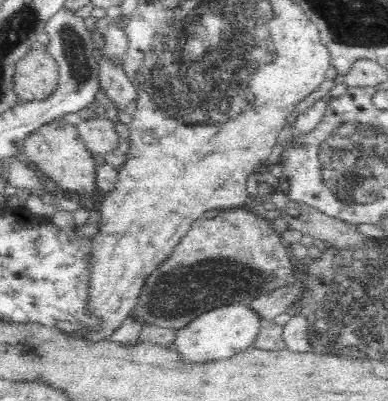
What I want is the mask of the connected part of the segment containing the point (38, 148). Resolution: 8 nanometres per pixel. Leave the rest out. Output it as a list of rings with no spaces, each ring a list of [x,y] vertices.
[[[63,118],[50,119],[29,133],[25,139],[23,157],[36,169],[43,171],[43,174],[47,174],[64,191],[76,191],[81,197],[95,195],[97,160],[87,148],[87,142],[81,136],[79,128],[71,123],[65,123]]]

